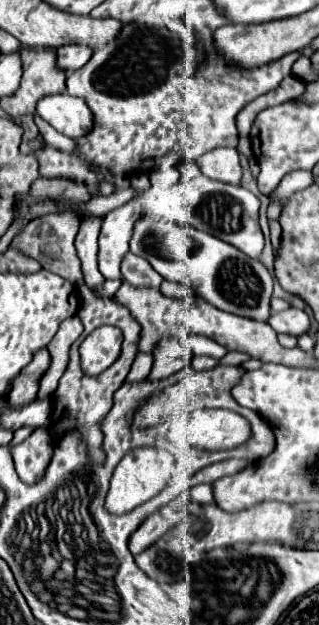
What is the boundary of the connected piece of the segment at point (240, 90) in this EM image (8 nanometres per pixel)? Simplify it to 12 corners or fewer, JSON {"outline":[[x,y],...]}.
{"outline":[[123,25],[67,75],[93,129],[39,175],[135,175],[237,147],[301,53],[241,69],[201,35]]}

